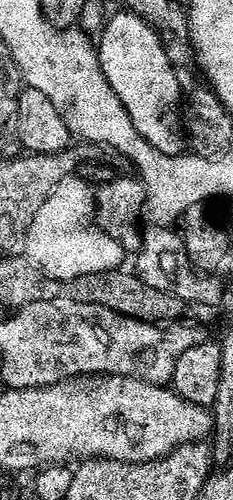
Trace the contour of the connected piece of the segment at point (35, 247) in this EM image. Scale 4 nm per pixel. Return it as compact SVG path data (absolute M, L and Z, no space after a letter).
M73 174L67 176L38 206L34 222L26 234L26 256L39 271L51 280L73 280L97 274L108 274L119 269L126 250L117 240L110 238L96 223L96 201L89 183Z

